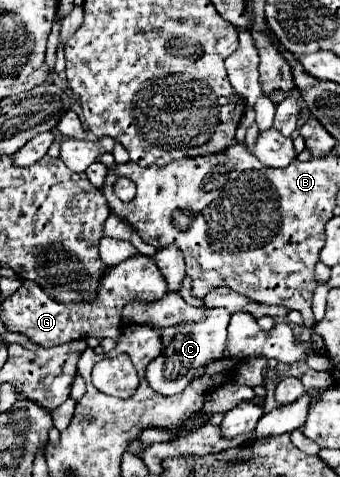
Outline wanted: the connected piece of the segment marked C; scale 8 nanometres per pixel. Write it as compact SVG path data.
M213 309L205 321L199 323L183 323L175 327L163 329L163 349L161 355L155 357L147 365L147 383L159 395L177 395L189 383L199 379L205 373L209 363L221 359L227 347L227 325L229 325L229 311L227 309Z

